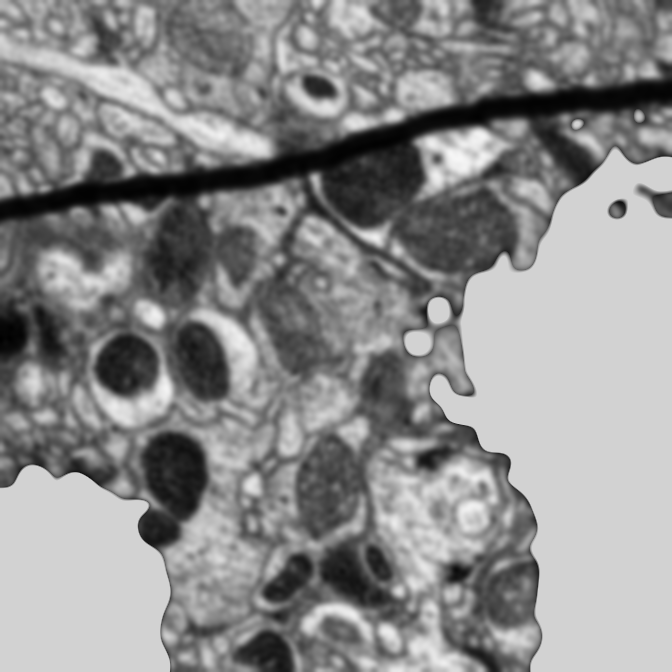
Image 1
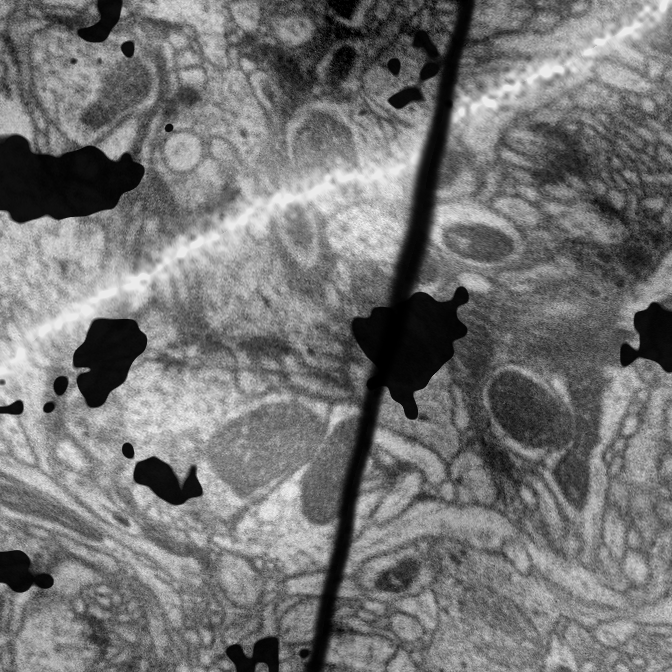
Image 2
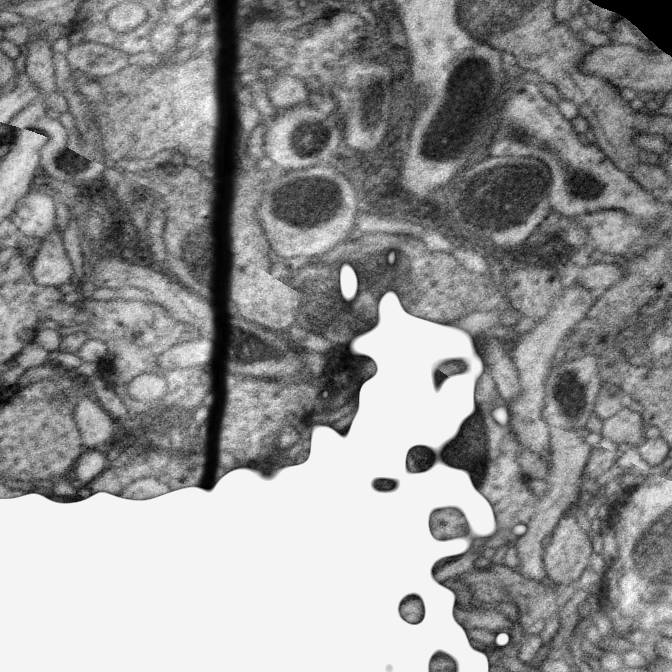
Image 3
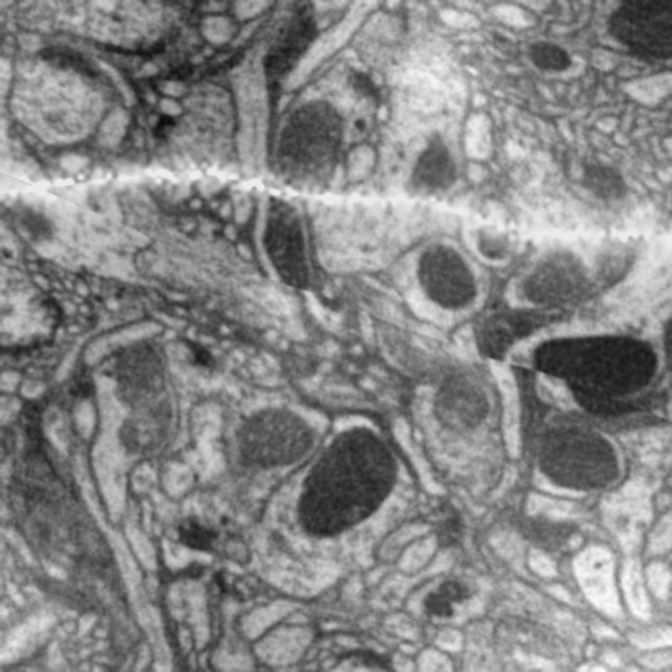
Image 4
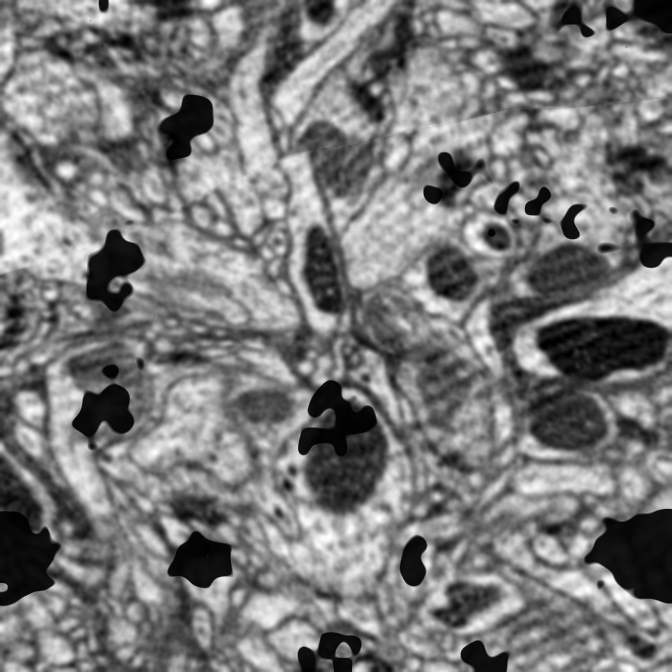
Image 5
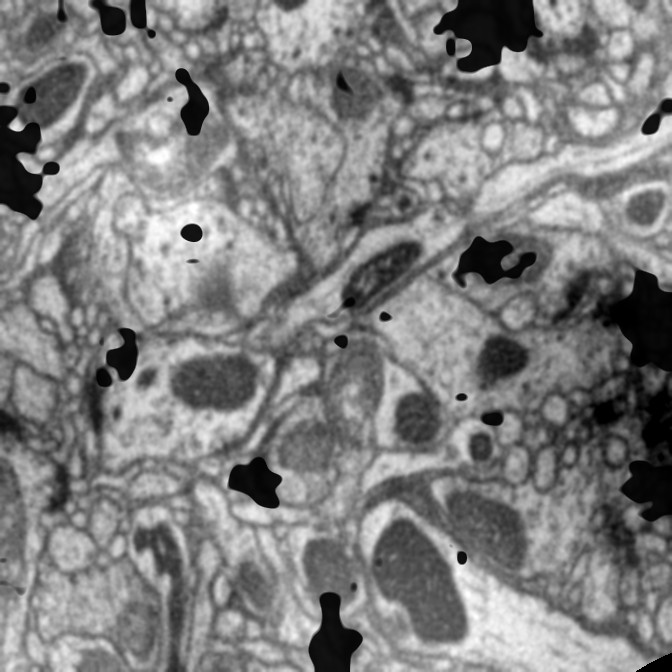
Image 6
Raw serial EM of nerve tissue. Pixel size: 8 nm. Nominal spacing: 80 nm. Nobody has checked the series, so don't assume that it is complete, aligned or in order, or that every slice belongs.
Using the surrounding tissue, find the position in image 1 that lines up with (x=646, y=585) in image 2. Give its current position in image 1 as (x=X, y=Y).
(x=39, y=78)

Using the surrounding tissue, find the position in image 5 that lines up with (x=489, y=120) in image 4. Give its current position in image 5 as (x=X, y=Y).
(x=525, y=115)

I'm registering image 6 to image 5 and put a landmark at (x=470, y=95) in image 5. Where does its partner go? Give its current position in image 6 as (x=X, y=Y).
(x=608, y=389)

